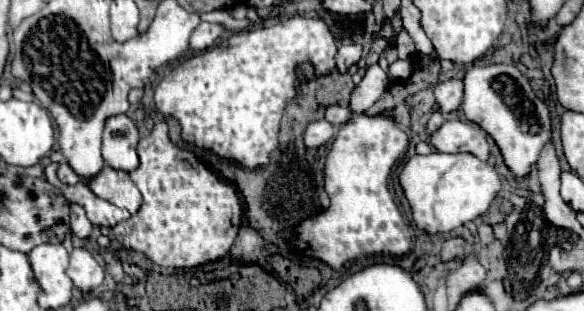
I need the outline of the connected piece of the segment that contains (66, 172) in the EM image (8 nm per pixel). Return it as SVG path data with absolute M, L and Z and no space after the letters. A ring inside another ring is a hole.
M61 163L61 167L57 169L57 177L59 177L61 183L65 183L65 185L77 185L77 183L81 181L67 163Z

